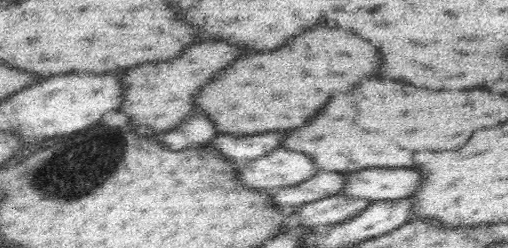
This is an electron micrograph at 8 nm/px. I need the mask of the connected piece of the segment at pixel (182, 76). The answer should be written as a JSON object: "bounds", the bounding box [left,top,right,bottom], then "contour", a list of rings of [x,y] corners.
{"bounds":[120,42,244,133],"contour":[[[204,42],[194,44],[190,50],[186,50],[180,58],[170,62],[153,62],[129,68],[122,74],[124,80],[124,92],[122,92],[122,104],[120,110],[127,114],[131,125],[150,126],[153,132],[164,133],[176,128],[184,120],[188,120],[194,114],[194,100],[196,94],[224,68],[234,64],[244,52],[228,42]]]}

